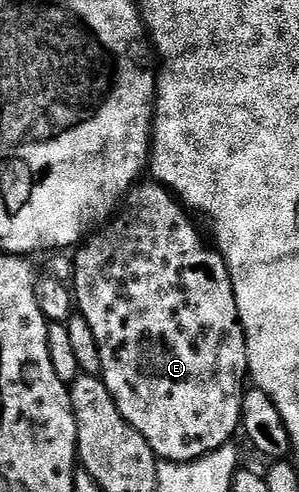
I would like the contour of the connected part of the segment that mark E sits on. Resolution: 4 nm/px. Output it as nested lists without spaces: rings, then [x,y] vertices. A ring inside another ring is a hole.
[[[158,182],[143,183],[136,183],[135,187],[128,192],[127,199],[123,201],[114,218],[106,221],[98,231],[88,235],[78,245],[73,256],[75,266],[74,303],[77,305],[78,315],[83,316],[85,321],[89,322],[89,327],[93,329],[93,338],[97,338],[97,350],[101,350],[102,382],[109,390],[113,402],[117,402],[117,410],[121,410],[125,419],[147,439],[149,446],[160,461],[196,460],[217,450],[222,444],[232,443],[231,435],[240,431],[243,418],[243,394],[249,380],[247,343],[243,333],[243,323],[237,310],[233,282],[227,269],[227,263],[223,261],[222,252],[216,250],[212,245],[211,249],[203,241],[202,234],[195,229],[194,222],[187,217],[188,209],[162,184]]]

